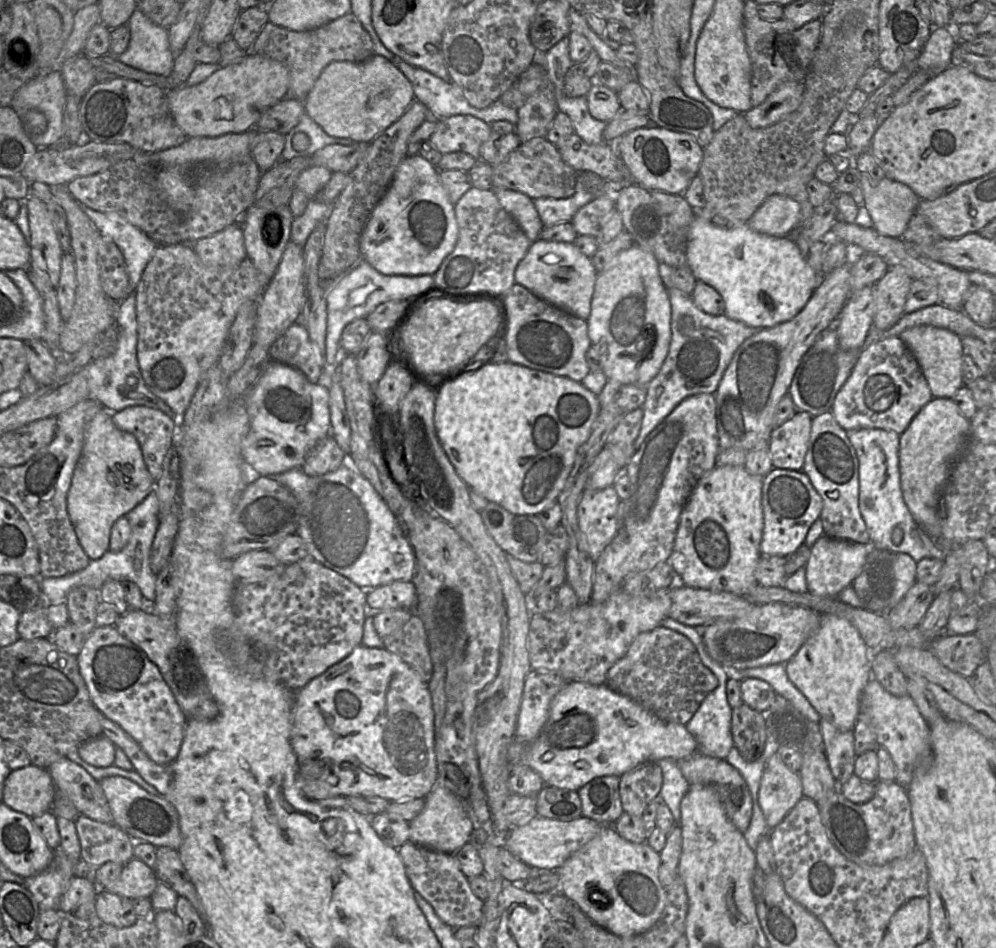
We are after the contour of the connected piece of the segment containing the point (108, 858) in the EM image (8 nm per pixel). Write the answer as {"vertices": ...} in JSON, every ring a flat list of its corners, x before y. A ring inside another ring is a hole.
{"vertices":[[85,815,74,821,80,843,80,856,89,868,106,862,126,864,134,858,134,841,114,824,102,823]]}

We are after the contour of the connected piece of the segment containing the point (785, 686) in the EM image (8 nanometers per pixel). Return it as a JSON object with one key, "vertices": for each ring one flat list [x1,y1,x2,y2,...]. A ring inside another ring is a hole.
{"vertices":[[773,664,763,667,738,670,724,667,729,678,739,682,747,678,757,678,767,682,775,691,786,698,798,711,810,721,818,723,821,719,819,713,813,708,806,697,788,679,785,664]]}

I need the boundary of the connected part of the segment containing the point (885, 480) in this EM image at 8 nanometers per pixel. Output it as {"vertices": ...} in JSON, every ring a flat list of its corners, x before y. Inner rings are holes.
{"vertices":[[854,429,846,431,853,446,859,473,859,511,873,547,892,553,904,553,915,562,936,558,944,562,947,552,940,550,918,526,902,496,899,474,899,437,894,431]]}

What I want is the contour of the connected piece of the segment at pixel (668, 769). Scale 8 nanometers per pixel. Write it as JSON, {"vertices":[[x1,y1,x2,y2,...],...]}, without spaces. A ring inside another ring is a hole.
{"vertices":[[665,758,659,760,657,764,663,776,659,798,670,809,677,825,681,818,681,800,688,792,690,785,681,773,677,761]]}

